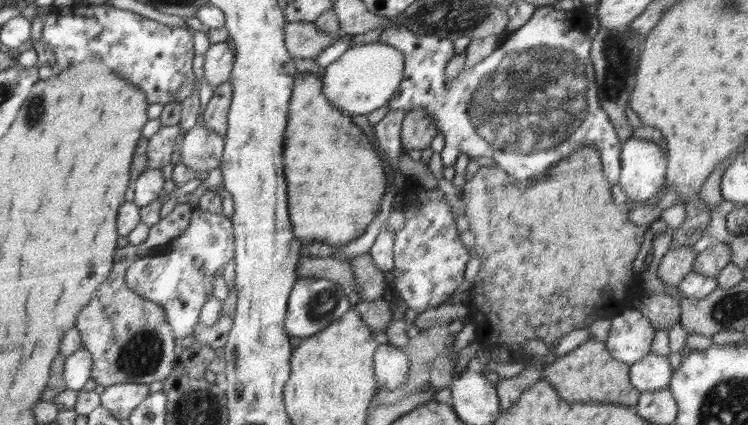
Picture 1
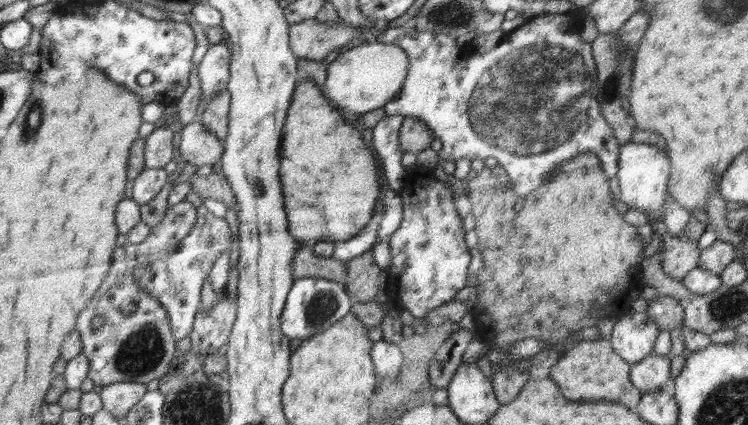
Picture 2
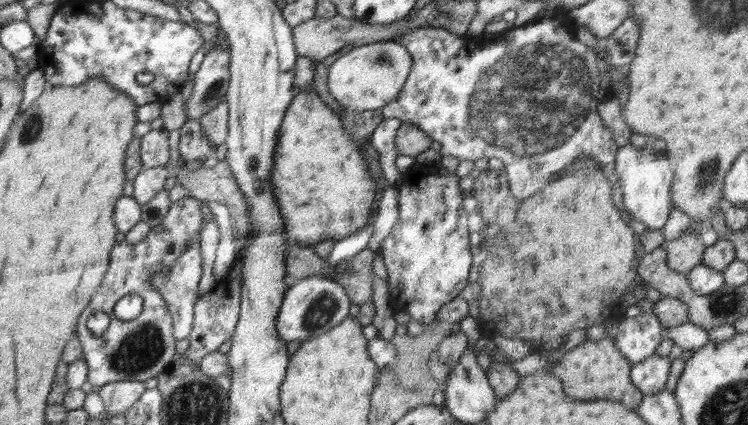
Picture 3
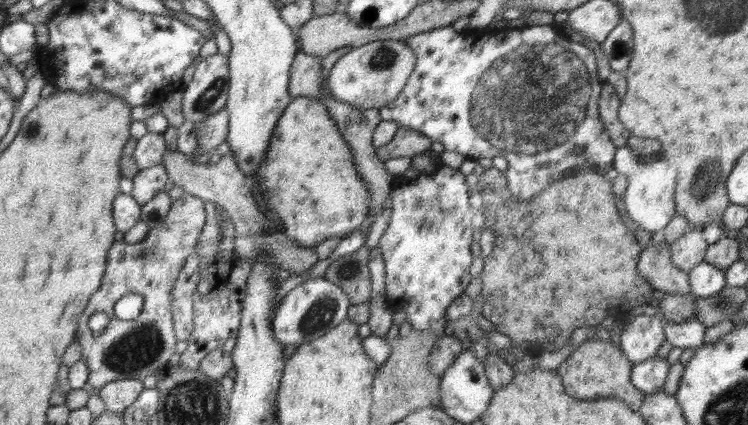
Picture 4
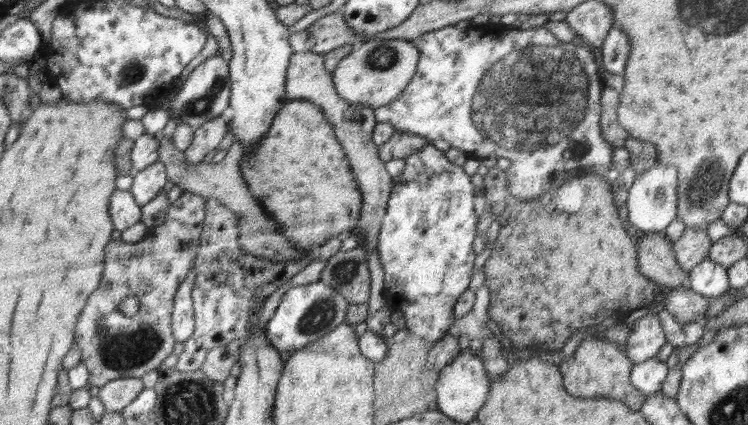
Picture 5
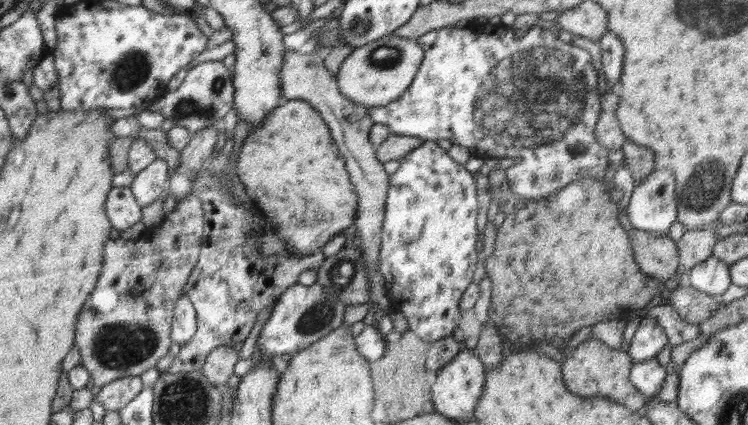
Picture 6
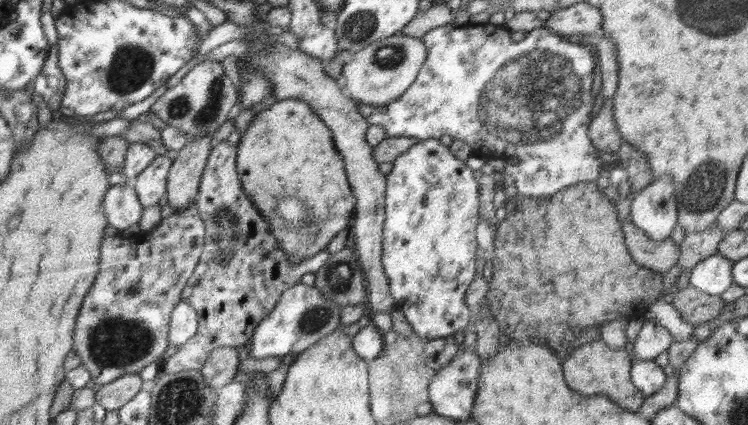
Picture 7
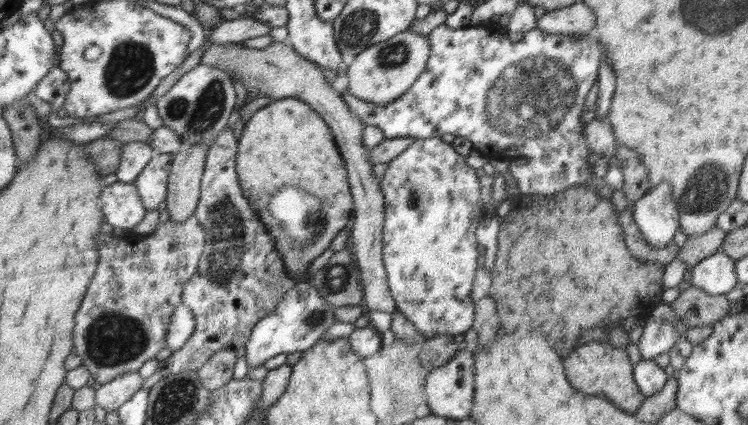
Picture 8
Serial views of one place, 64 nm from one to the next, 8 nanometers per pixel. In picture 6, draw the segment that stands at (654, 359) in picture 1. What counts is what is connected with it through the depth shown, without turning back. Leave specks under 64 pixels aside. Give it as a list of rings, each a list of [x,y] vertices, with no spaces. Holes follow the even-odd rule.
[[[656,359],[634,363],[630,374],[630,382],[648,398],[654,397],[661,389],[666,378],[666,368]]]

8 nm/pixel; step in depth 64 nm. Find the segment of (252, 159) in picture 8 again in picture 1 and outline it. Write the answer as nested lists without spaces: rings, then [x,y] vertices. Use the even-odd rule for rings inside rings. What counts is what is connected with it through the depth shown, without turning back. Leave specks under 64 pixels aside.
[[[297,73],[284,133],[284,176],[294,236],[305,244],[318,241],[337,248],[358,239],[380,211],[387,168],[366,132],[350,124],[349,114],[330,104],[322,86],[314,74]]]

